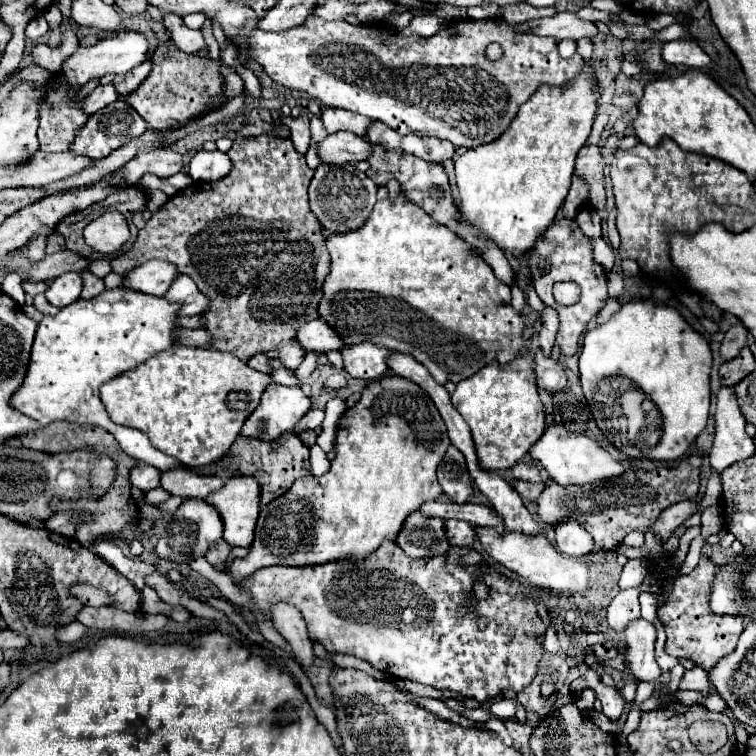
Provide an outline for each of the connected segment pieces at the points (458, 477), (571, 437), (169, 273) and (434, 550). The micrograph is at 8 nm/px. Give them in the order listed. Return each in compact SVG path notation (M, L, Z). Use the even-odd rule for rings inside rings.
M454 445L448 447L442 463L438 465L438 483L454 503L466 503L472 499L472 479L466 469L464 455Z
M550 425L546 433L540 437L538 443L532 445L528 451L532 459L540 461L542 467L550 473L550 479L560 483L560 485L582 485L582 483L592 483L592 481L602 481L608 477L618 477L624 473L622 463L618 463L608 451L604 451L594 439L586 435L578 435L568 431L562 425Z
M152 259L138 265L134 271L128 271L124 275L124 287L162 297L172 285L172 281L176 279L176 275L178 275L178 269L172 263Z
M414 511L410 517L406 517L402 531L396 535L396 543L414 559L430 559L444 555L450 549L444 533L444 521L424 517L420 511Z

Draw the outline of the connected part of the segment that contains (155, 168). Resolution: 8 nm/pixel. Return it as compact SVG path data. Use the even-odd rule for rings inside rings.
M170 147L152 149L148 153L136 155L120 171L128 185L136 185L144 173L152 173L160 179L166 179L182 171L182 155Z

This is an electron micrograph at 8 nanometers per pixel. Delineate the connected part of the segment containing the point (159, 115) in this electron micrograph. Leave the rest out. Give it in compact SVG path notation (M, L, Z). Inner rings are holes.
M172 41L160 43L152 55L152 71L130 95L124 95L126 103L138 111L138 115L152 129L168 129L176 123L184 123L198 113L204 113L210 99L222 99L222 79L220 79L220 61L210 61L206 57L196 57L182 53Z

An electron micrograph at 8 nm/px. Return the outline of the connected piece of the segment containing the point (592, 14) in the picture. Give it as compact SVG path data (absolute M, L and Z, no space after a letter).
M582 7L578 11L578 15L586 21L606 21L606 23L610 23L610 15L606 15L606 11L596 11L594 7Z

